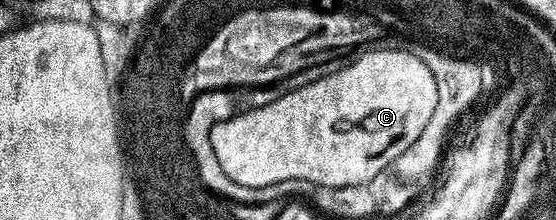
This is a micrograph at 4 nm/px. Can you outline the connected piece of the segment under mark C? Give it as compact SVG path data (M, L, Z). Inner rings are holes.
M411 49L404 50L368 50L365 54L360 54L353 60L349 66L341 65L333 74L326 76L322 80L314 80L314 84L306 84L306 88L298 88L298 92L290 92L286 96L282 96L278 100L274 100L274 104L266 104L262 108L254 108L253 110L242 110L236 112L231 118L222 123L218 123L210 132L210 144L214 148L214 156L218 156L218 164L222 164L222 172L226 172L226 176L230 176L230 180L238 180L238 184L248 184L250 188L258 188L260 185L278 184L282 180L310 180L314 184L322 184L323 186L349 186L350 184L362 184L366 180L370 180L374 176L385 173L395 163L398 156L402 156L402 152L406 152L406 148L410 148L410 144L414 144L414 140L418 140L418 136L422 136L422 128L426 128L426 124L430 124L430 116L434 116L434 108L438 104L438 88L434 84L434 76L430 72L430 68L426 68L426 64L422 64L422 60L418 60L418 56L414 56Z

